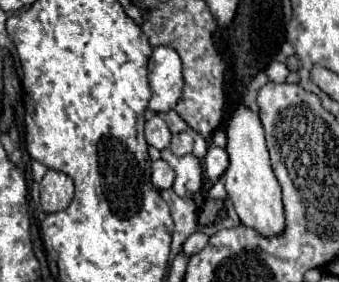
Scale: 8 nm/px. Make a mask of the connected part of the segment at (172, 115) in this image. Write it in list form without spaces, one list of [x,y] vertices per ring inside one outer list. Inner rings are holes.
[[[167,111],[165,121],[167,121],[167,127],[169,127],[171,133],[181,133],[181,131],[187,129],[187,123],[175,111]]]

